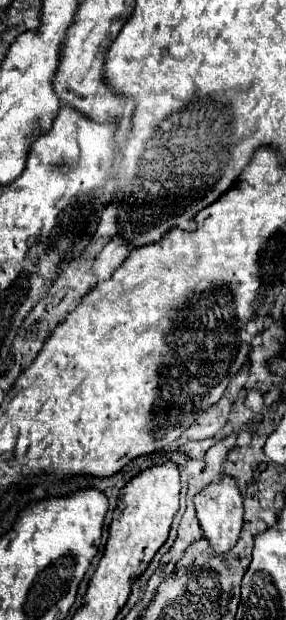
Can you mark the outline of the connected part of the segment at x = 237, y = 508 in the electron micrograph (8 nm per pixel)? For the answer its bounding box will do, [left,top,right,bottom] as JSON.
[195,476,243,552]

